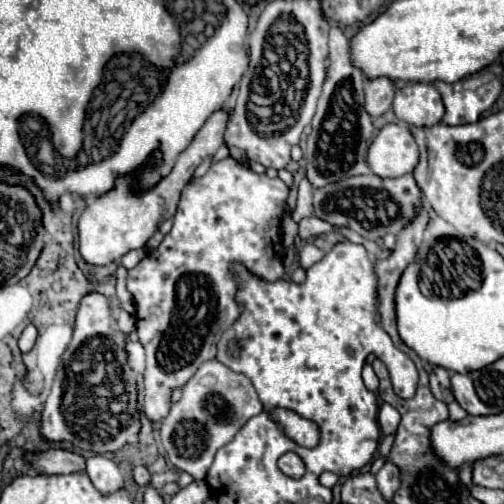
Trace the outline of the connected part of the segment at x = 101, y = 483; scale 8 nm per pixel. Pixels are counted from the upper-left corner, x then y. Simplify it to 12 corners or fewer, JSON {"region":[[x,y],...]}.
{"region":[[107,456],[87,458],[101,494],[123,488],[123,472]]}

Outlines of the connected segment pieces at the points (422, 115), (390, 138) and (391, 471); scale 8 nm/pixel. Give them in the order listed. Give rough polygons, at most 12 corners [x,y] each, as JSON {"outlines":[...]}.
{"outlines":[[[433,84],[395,92],[393,112],[409,126],[435,126],[445,108]],[[387,124],[369,146],[367,164],[399,178],[419,162],[407,124]],[[391,462],[375,474],[379,492],[391,502],[399,470]]]}

